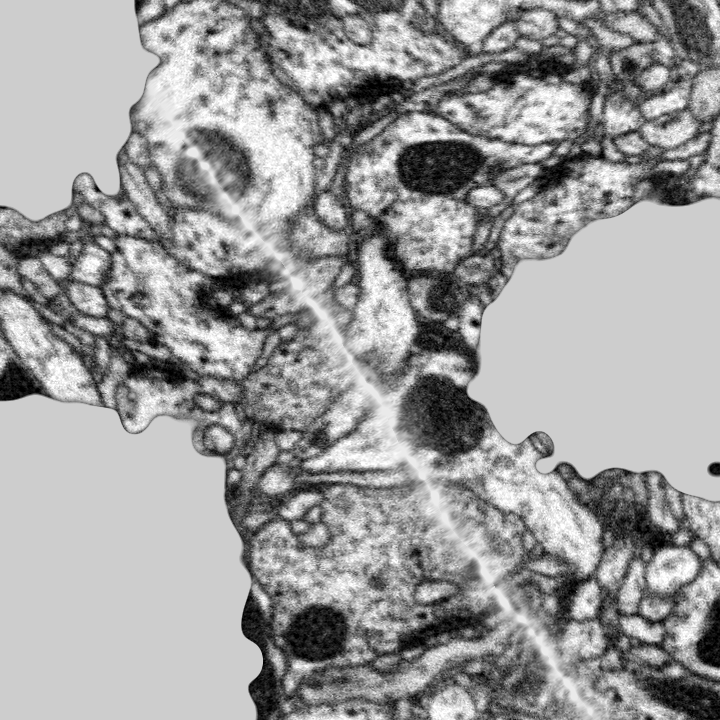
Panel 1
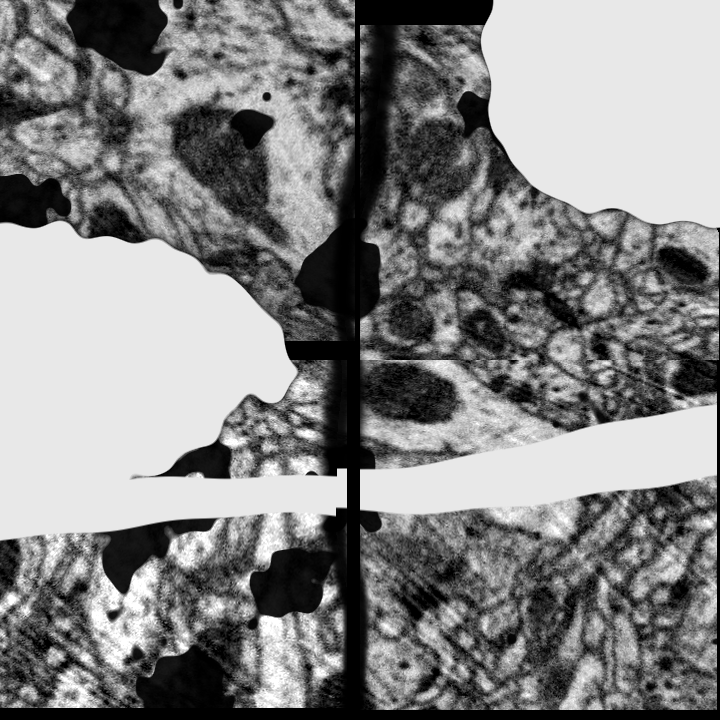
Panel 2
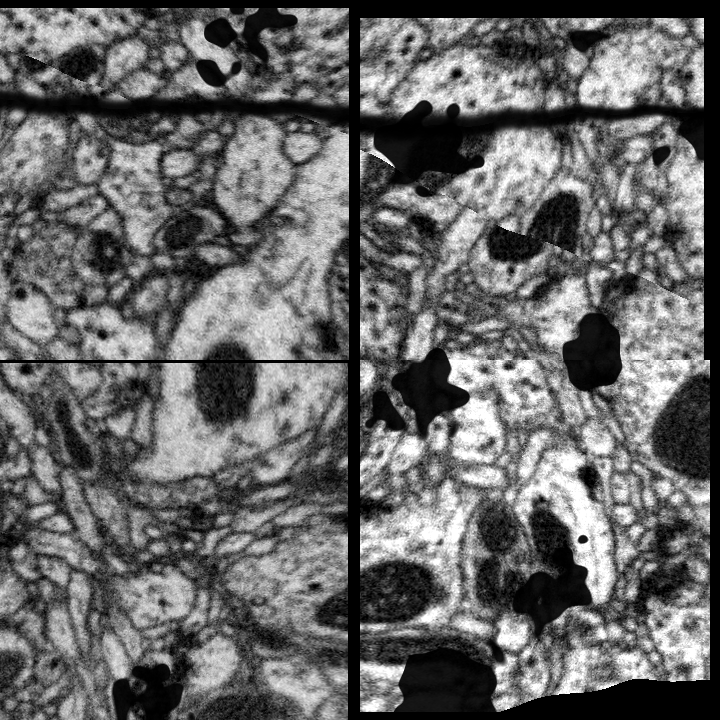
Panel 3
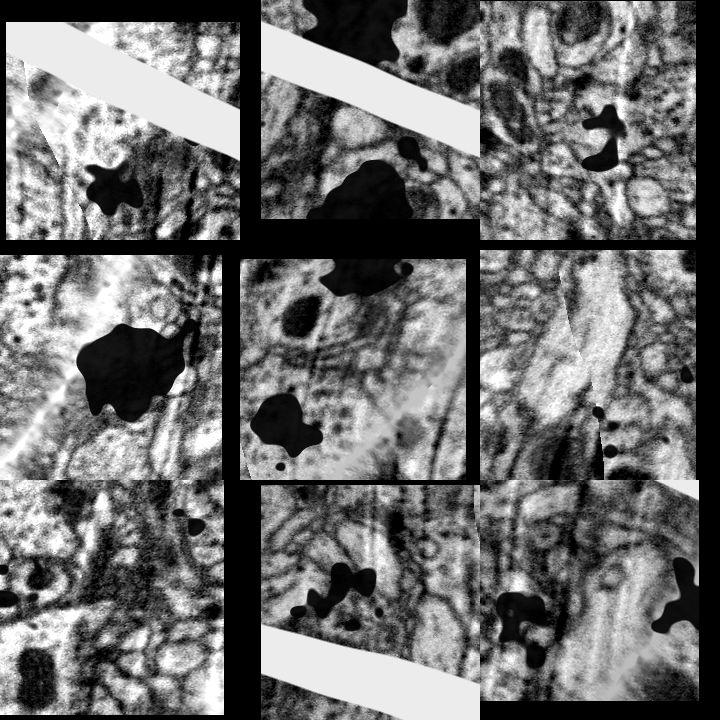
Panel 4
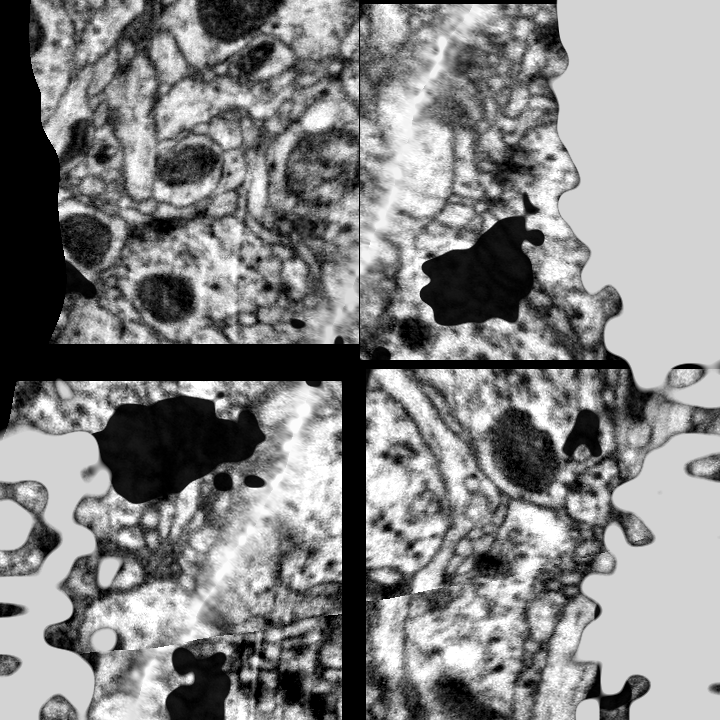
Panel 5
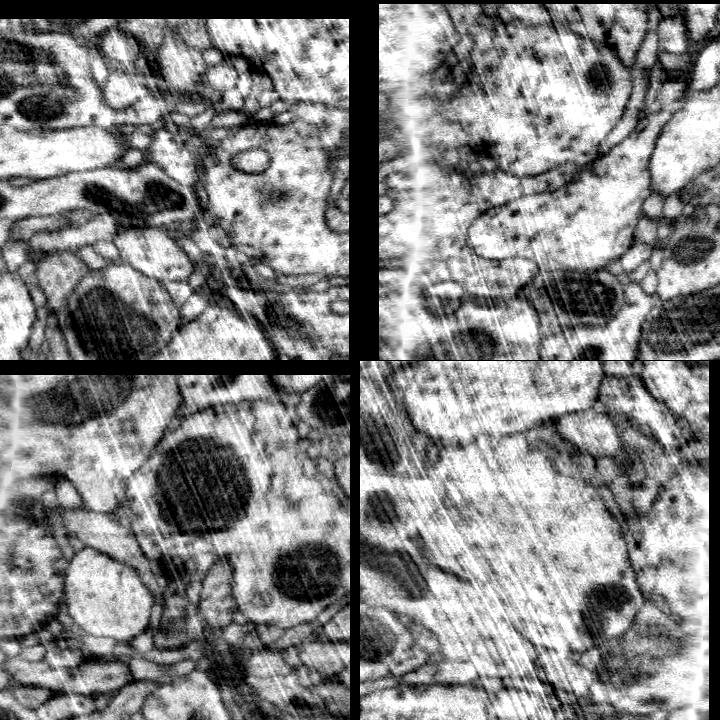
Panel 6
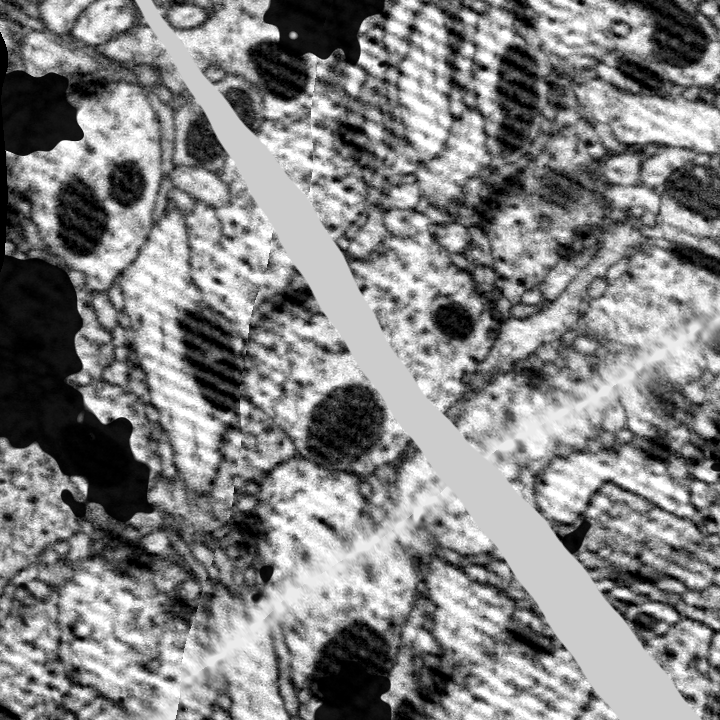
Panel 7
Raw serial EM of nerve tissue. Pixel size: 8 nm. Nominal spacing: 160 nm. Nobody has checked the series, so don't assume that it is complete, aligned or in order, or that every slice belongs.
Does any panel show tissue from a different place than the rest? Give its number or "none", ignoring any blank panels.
6

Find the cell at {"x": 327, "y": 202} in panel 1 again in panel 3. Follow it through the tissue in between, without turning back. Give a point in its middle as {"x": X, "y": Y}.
{"x": 301, "y": 145}

